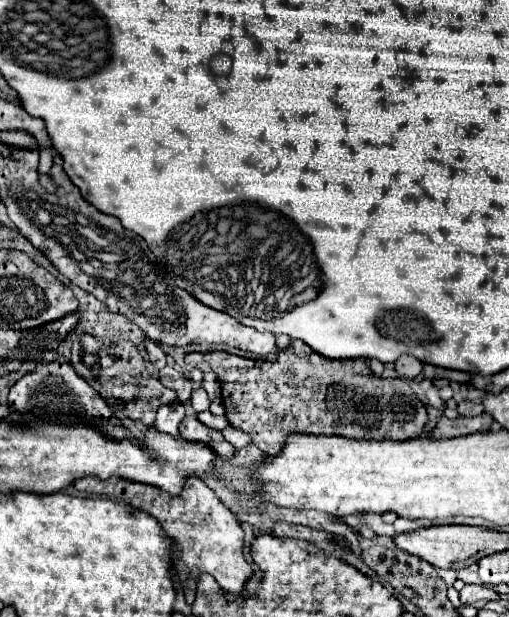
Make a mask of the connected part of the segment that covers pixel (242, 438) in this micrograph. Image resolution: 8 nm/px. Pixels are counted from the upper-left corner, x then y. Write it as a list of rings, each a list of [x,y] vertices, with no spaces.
[[[233,427],[223,429],[223,437],[225,437],[233,447],[237,447],[237,449],[241,449],[241,447],[245,447],[245,445],[251,443],[251,439],[249,439],[247,433],[243,433],[243,431],[239,431],[239,429],[233,429]]]

